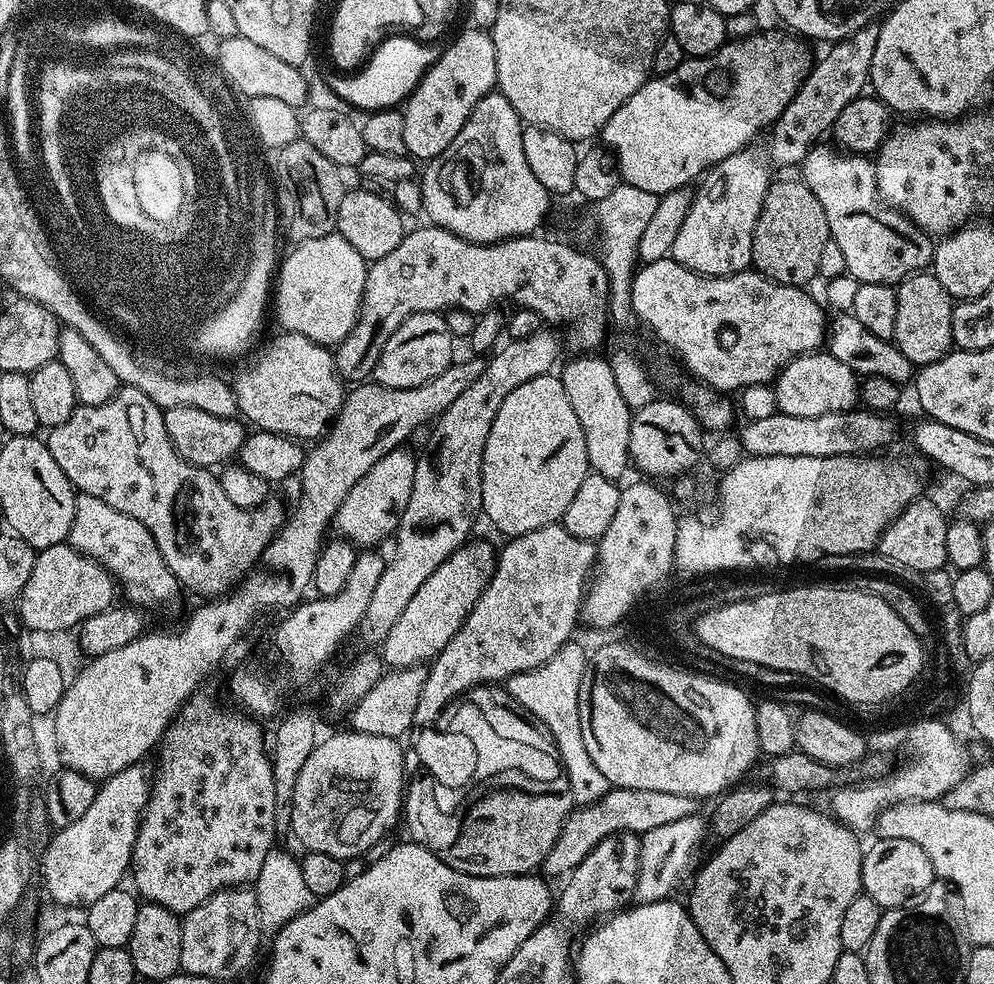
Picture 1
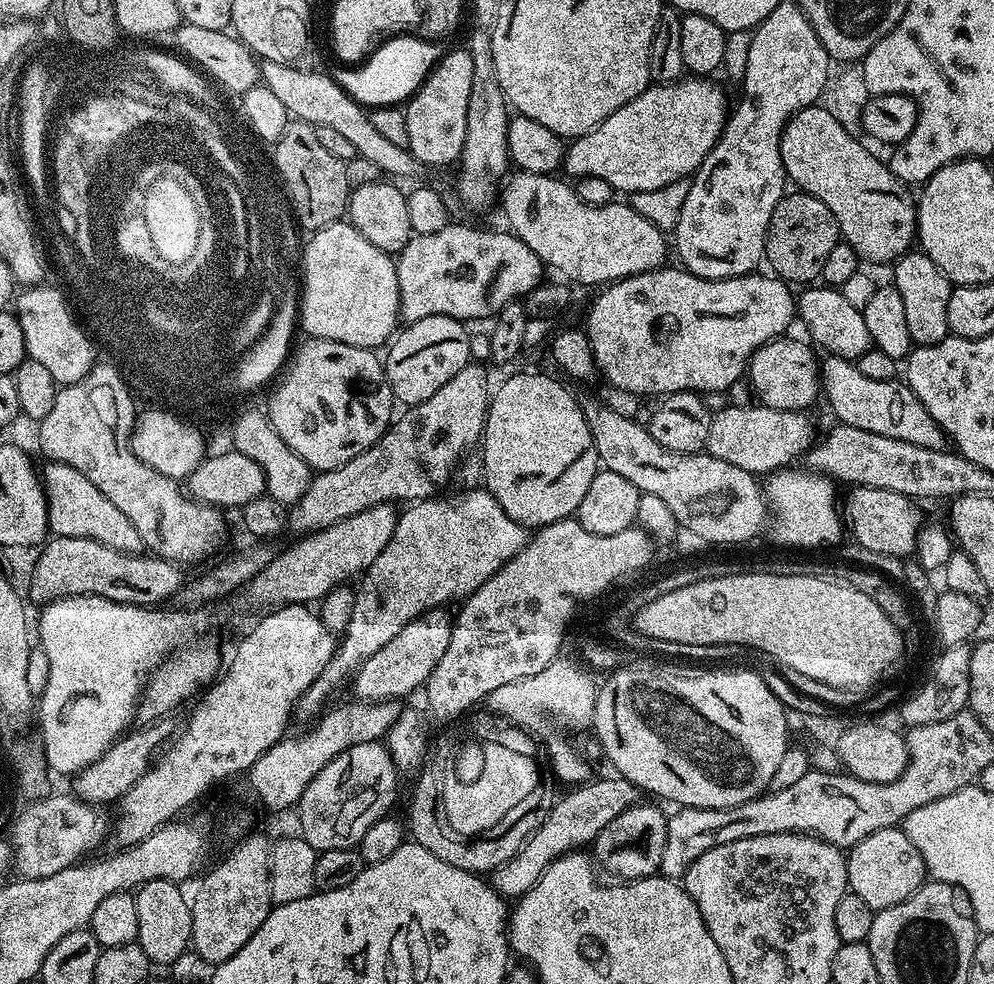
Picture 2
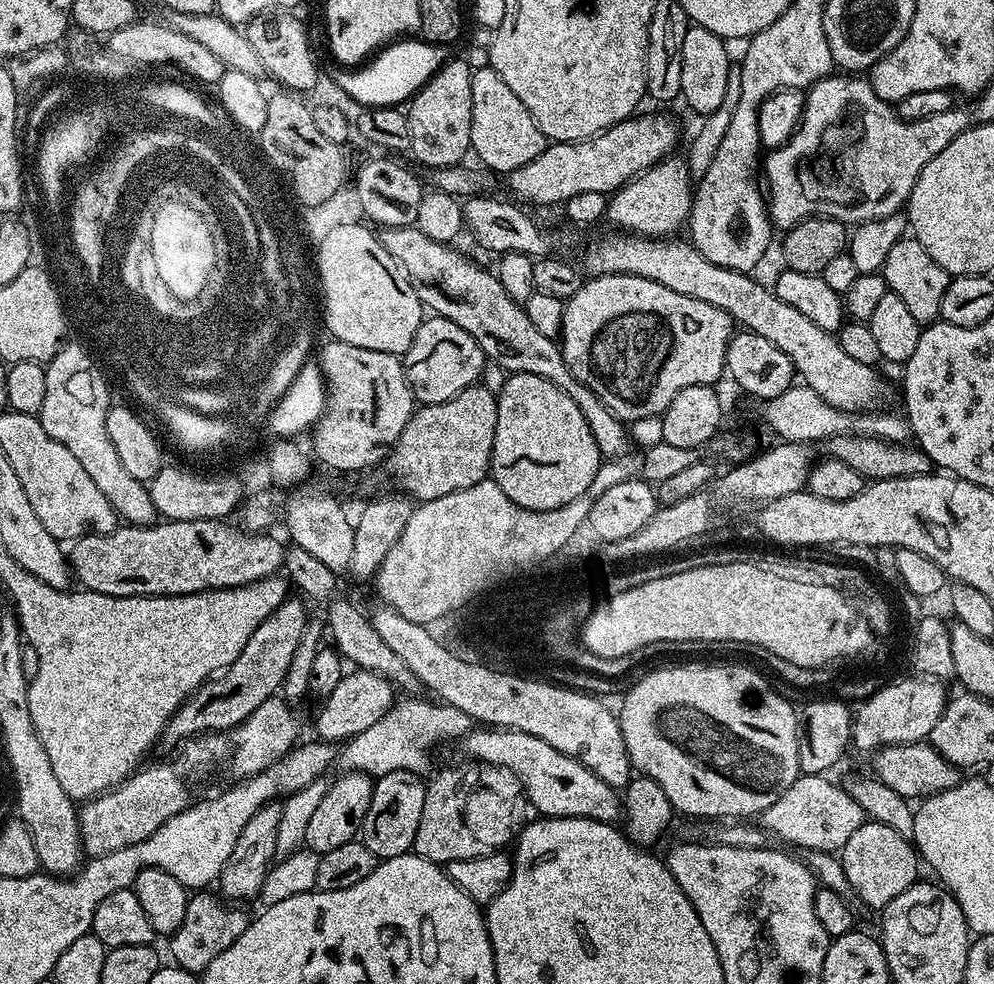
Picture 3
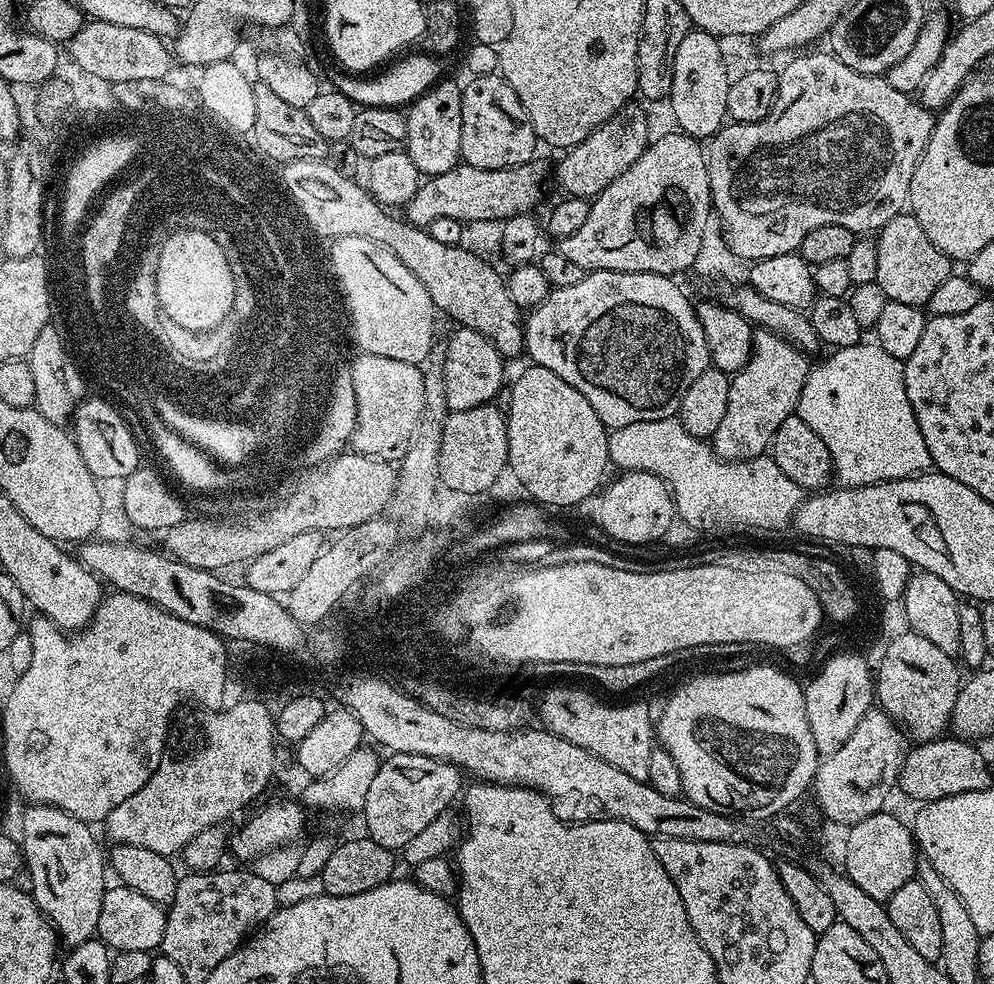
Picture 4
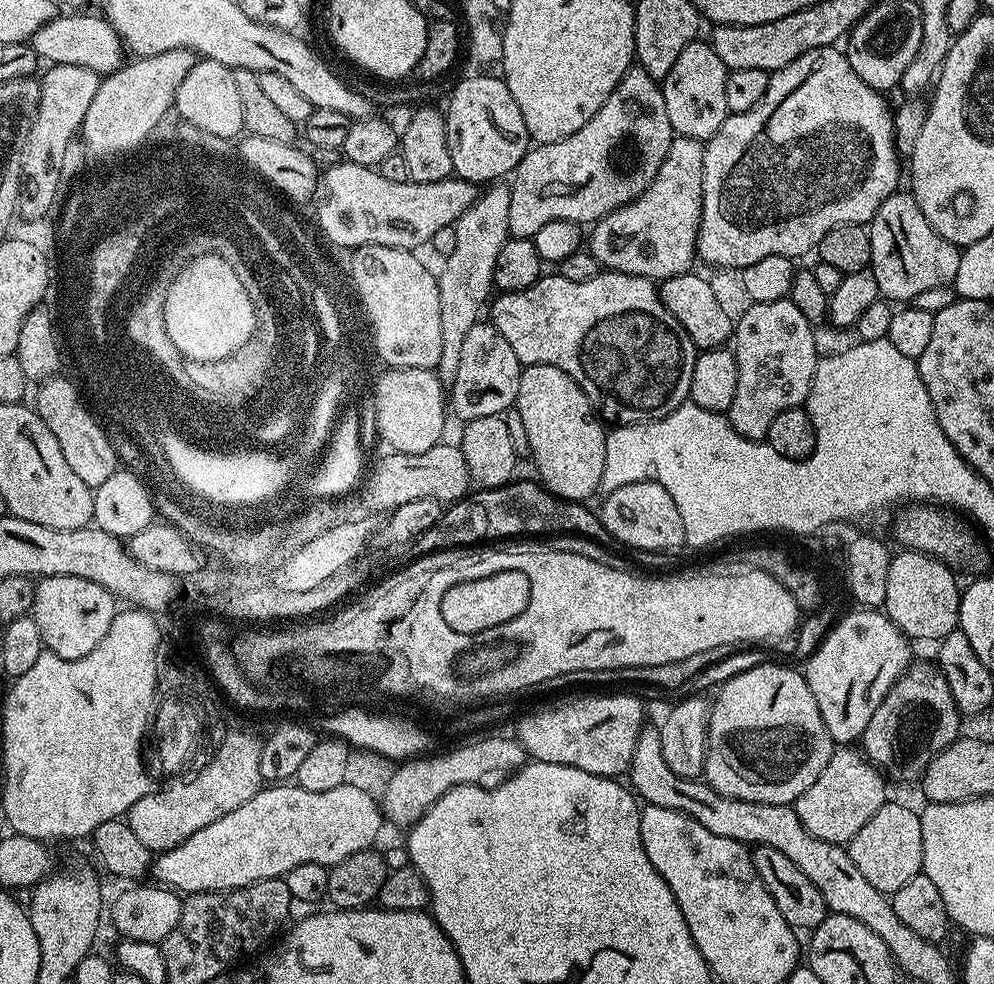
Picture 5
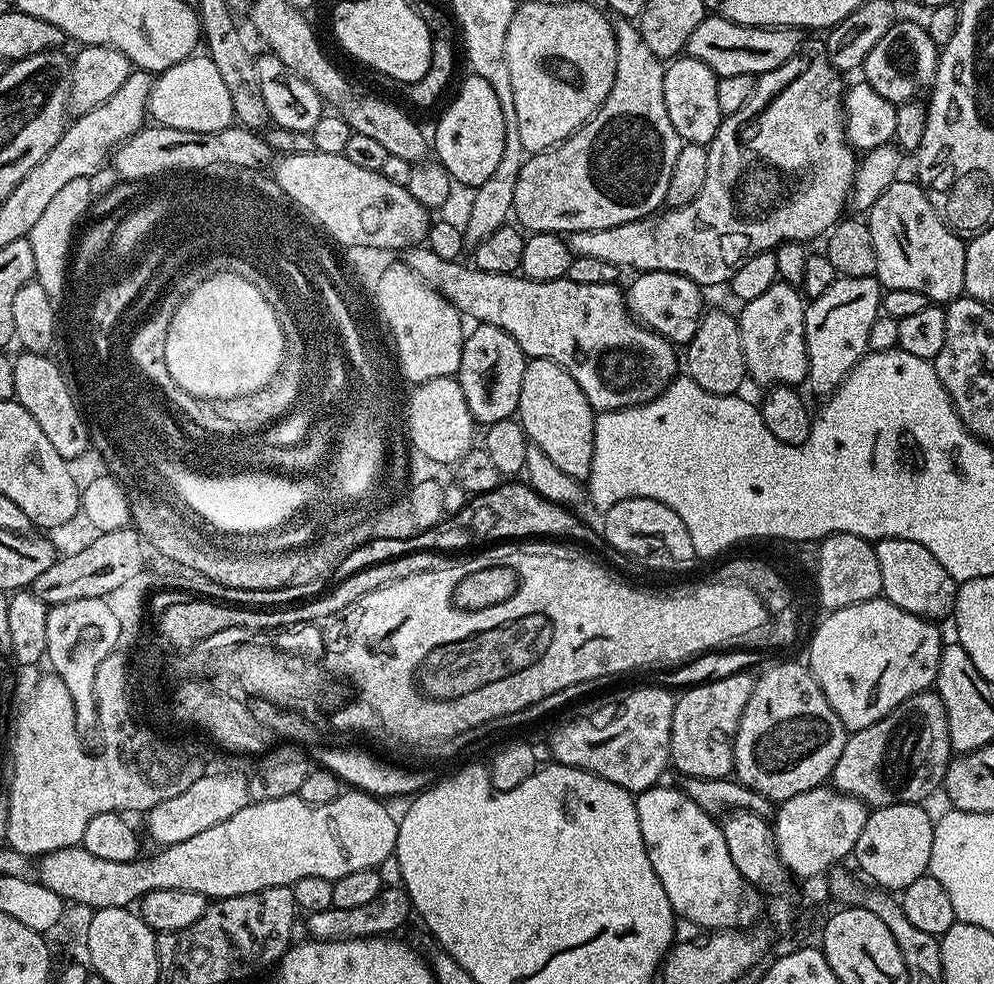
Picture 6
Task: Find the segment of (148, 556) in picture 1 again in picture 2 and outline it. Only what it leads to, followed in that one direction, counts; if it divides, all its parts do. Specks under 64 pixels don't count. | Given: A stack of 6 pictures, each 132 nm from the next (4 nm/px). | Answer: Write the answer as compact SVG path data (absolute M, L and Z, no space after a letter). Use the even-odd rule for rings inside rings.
M48 462L45 465L45 468L42 468L42 483L44 496L48 499L48 526L52 536L90 538L94 542L102 542L119 552L133 554L139 553L144 548L142 538L138 534L138 530L134 530L130 518L126 518L126 514L122 514L122 510L118 510L118 506L114 506L114 502L110 502L106 498L106 494L102 494L102 490L98 490L98 486L94 486L94 482L90 482L90 478L86 478L86 474L78 474L78 470L74 470L74 466L65 464Z

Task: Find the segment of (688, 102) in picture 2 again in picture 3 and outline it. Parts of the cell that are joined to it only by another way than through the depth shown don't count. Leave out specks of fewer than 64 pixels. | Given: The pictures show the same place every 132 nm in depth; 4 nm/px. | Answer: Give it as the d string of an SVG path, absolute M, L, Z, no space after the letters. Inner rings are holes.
M633 115L629 119L610 126L605 132L599 132L598 135L585 140L575 140L565 144L549 143L548 147L542 150L542 154L538 154L538 158L534 158L534 162L526 162L526 166L507 173L508 188L517 197L512 196L525 205L540 202L563 206L567 200L574 198L574 194L586 194L586 190L605 194L616 192L623 184L627 184L646 169L653 168L661 160L669 159L673 155L672 147L676 144L675 126L664 116L640 115Z

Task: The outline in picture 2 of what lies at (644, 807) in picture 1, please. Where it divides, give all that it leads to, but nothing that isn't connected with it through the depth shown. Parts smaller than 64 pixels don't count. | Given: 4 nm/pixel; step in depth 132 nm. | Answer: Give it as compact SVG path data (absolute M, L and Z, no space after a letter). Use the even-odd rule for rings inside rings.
M611 774L605 780L589 779L587 782L573 787L568 790L564 797L557 799L553 803L551 810L548 812L547 818L540 823L538 830L533 836L520 847L520 852L514 854L514 858L510 858L510 862L506 862L502 866L498 866L490 873L490 885L496 893L502 898L519 898L524 896L538 882L538 878L542 878L542 874L546 874L548 867L553 864L560 856L565 856L567 852L584 850L595 840L596 835L607 826L608 823L614 822L614 818L618 818L618 814L622 814L622 810L626 810L630 806L634 806L641 799L642 793L639 788L633 786L628 780L621 778L619 775Z

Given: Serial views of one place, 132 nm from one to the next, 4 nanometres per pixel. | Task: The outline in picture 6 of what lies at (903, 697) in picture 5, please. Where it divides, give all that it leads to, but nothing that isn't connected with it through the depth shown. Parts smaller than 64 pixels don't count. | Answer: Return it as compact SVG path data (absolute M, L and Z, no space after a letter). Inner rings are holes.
M934 690L919 692L902 702L869 728L845 739L842 758L834 766L831 787L858 798L873 809L891 804L918 804L944 782L948 761L953 759L946 706Z

